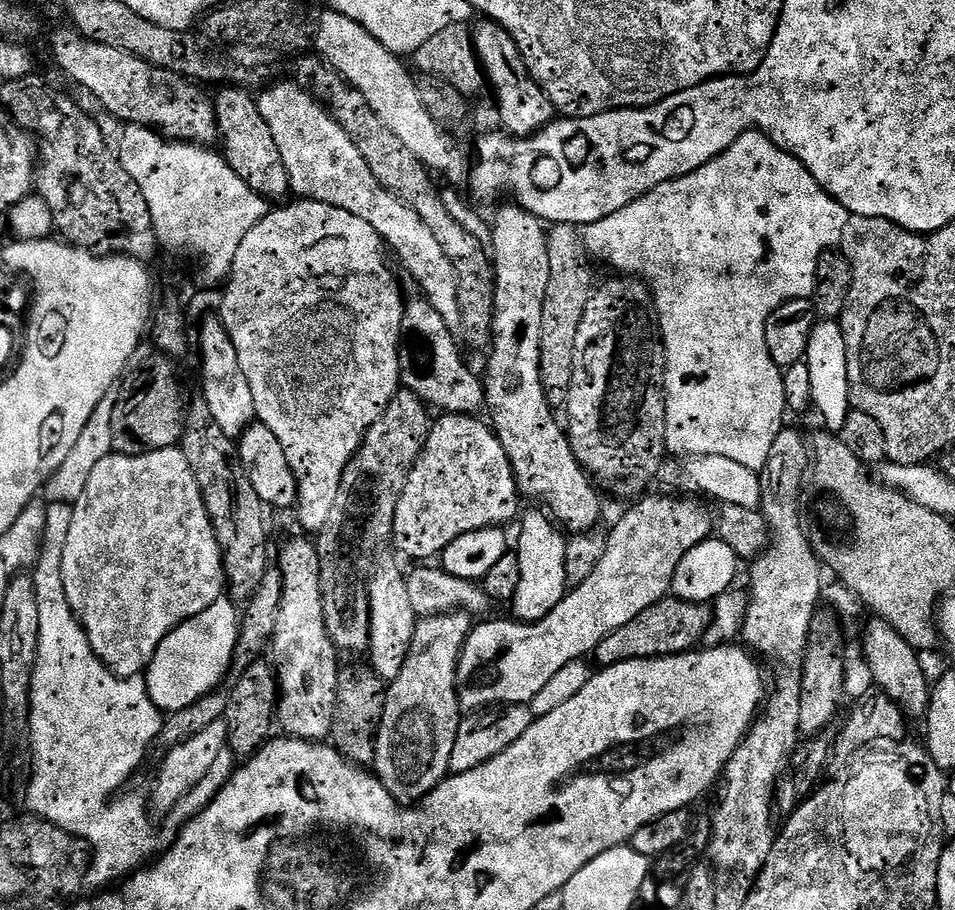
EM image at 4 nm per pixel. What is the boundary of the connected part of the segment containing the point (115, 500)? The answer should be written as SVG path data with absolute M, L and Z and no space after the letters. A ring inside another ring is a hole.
M154 448L151 452L142 452L139 456L122 456L111 454L102 458L90 474L86 490L82 498L77 500L72 509L70 534L66 534L66 550L62 550L62 584L66 590L66 598L72 607L72 613L80 619L86 638L98 654L100 661L121 680L139 677L147 669L154 658L158 646L182 622L202 614L210 606L222 599L226 592L224 575L224 555L220 552L220 543L212 525L212 519L204 505L204 495L200 493L198 482L190 470L190 462L186 462L183 451L175 448Z

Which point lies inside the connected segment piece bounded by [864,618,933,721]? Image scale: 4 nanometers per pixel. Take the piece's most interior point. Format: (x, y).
(895, 667)

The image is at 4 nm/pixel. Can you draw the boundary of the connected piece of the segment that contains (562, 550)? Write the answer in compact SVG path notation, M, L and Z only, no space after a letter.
M543 511L528 512L522 516L524 525L520 528L520 545L514 548L518 558L518 570L522 575L518 590L510 602L511 615L525 624L537 624L550 614L570 591L566 574L566 552L568 540L565 533Z

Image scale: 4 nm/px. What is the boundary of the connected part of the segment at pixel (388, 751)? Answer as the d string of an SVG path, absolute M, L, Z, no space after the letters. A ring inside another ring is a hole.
M463 612L423 617L416 625L402 674L387 685L374 772L402 805L419 805L450 775L450 756L454 754L454 742L462 726L456 671L473 627L473 617Z

